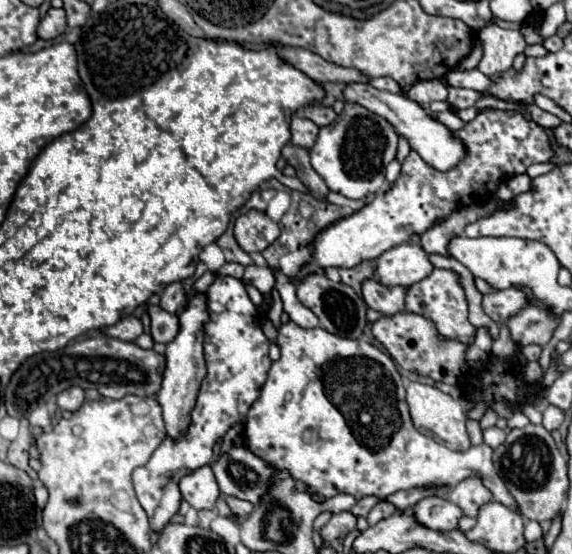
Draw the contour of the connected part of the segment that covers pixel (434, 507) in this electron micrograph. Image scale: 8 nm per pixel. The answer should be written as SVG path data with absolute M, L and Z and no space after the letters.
M435 495L423 497L421 501L417 501L411 513L417 519L417 523L437 531L457 529L457 521L463 517L461 509L455 503Z

